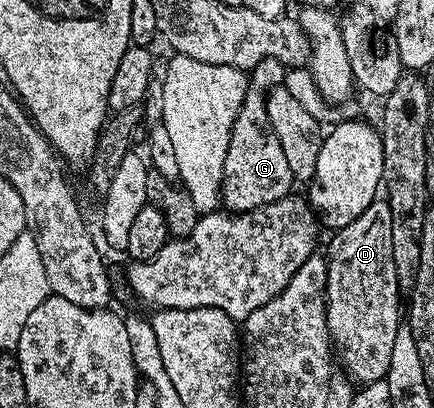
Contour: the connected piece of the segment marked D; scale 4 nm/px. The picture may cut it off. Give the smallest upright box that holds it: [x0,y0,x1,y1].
[325,198,403,386]

